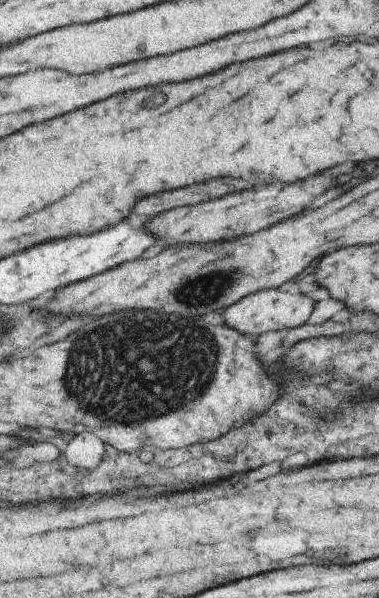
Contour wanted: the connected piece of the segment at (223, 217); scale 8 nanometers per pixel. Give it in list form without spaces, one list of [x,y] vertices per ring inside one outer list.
[[[313,175],[305,181],[287,183],[287,185],[285,183],[259,185],[259,187],[239,191],[239,193],[233,193],[233,195],[227,195],[215,201],[193,205],[193,209],[179,207],[179,209],[161,213],[157,219],[149,223],[149,227],[153,227],[153,231],[157,231],[159,237],[163,237],[165,241],[163,249],[181,247],[181,245],[203,245],[205,247],[205,245],[221,243],[221,241],[239,239],[241,236],[251,237],[264,227],[269,227],[281,219],[303,211],[303,207],[309,207],[309,203],[317,199],[319,195],[323,195],[331,187],[333,181],[335,181],[333,177]]]

